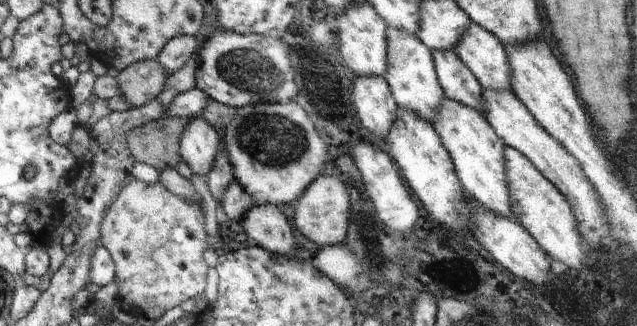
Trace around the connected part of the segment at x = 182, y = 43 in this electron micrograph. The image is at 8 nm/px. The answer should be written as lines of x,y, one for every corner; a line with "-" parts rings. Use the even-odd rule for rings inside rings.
188,35
177,36
165,44
156,60
167,70
165,74
173,74
185,66
185,62
197,49
197,39

